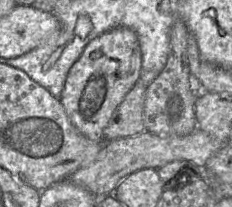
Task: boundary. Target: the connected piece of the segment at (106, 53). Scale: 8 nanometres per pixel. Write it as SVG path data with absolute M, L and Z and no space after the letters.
M118 27L89 42L71 67L60 101L71 123L92 141L105 141L103 131L117 107L140 80L142 54L137 34Z

